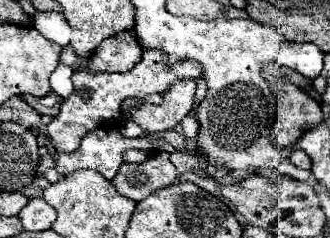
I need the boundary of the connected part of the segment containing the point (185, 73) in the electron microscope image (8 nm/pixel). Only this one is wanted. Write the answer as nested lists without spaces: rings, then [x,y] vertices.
[[[145,49],[139,65],[125,73],[93,75],[93,73],[85,73],[85,71],[75,71],[73,73],[73,83],[75,83],[73,97],[69,97],[69,101],[61,103],[59,115],[47,125],[47,139],[55,145],[55,151],[75,151],[79,147],[83,135],[87,135],[91,129],[97,129],[111,121],[113,123],[121,121],[119,109],[125,99],[129,99],[129,97],[145,99],[147,95],[165,91],[177,79],[183,79],[183,77],[199,79],[201,71],[203,71],[201,65],[197,65],[195,61],[189,61],[189,59],[169,63],[167,53],[163,53],[159,49]]]

